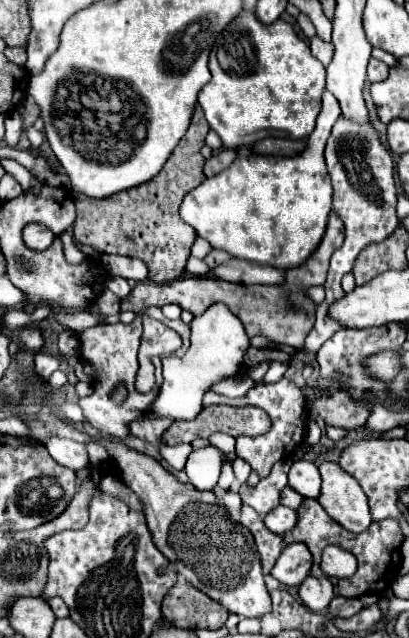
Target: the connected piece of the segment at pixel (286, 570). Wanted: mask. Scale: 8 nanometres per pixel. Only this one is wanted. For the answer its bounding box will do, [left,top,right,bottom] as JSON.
[270,543,312,585]

